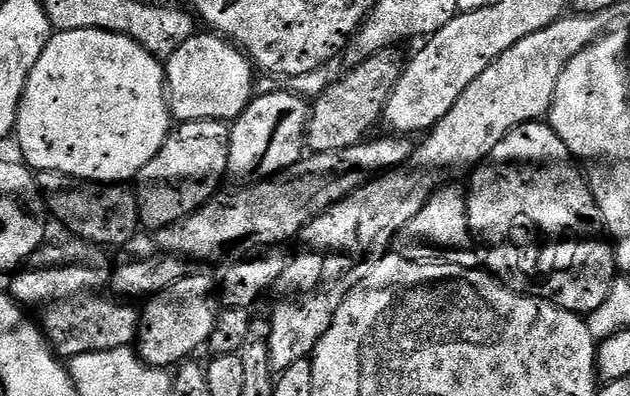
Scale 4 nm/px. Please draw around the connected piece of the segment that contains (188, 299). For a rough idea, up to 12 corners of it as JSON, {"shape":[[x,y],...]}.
{"shape":[[185,276],[139,316],[135,351],[172,369],[204,349],[215,280]]}

